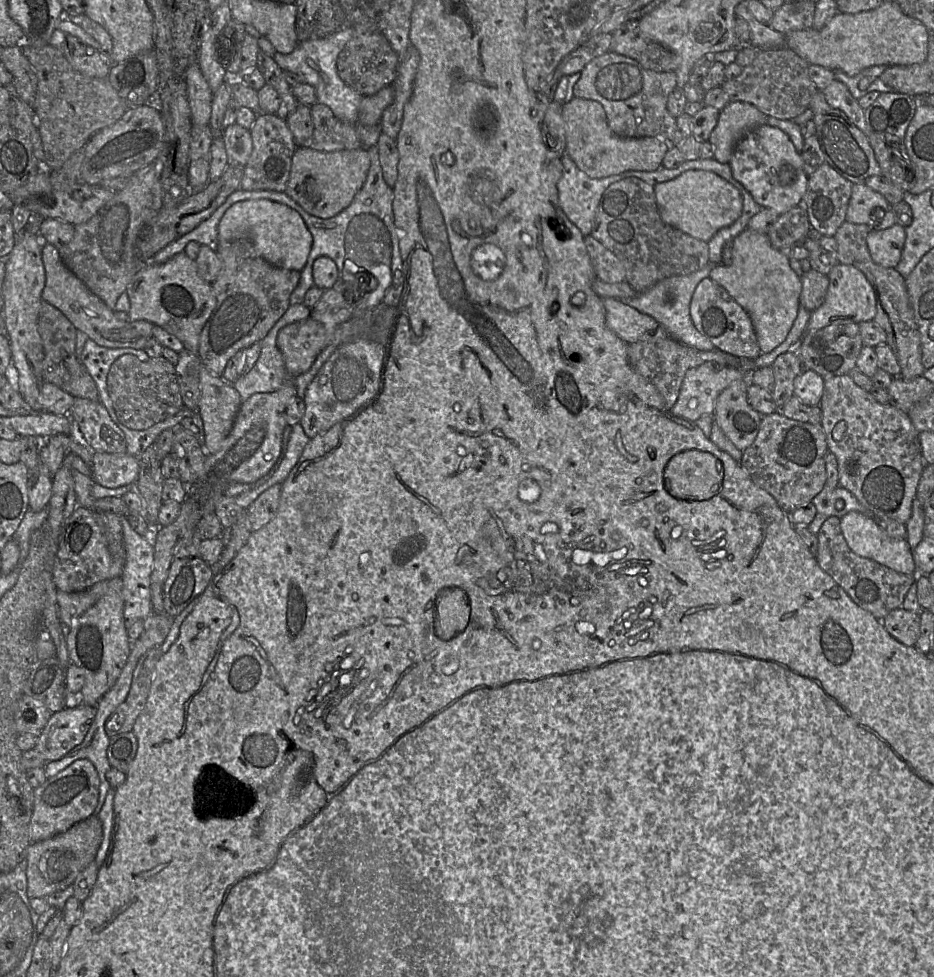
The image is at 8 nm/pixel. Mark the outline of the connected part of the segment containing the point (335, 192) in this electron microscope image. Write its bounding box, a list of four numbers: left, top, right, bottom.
[284,147,370,219]

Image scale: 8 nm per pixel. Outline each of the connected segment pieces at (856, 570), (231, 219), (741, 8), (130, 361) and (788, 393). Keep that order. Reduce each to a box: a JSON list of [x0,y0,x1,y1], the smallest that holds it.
[[815,516,916,621],[218,199,313,272],[735,1,785,48],[107,354,185,430],[771,345,805,410]]

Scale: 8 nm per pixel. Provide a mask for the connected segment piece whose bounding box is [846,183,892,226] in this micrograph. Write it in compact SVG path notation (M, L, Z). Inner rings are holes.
M865 183L854 184L846 213L846 221L854 224L872 226L873 210L881 208L886 211L892 207L885 197L869 188Z

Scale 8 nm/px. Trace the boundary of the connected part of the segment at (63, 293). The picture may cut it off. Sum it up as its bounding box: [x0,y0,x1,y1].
[42,244,153,349]

